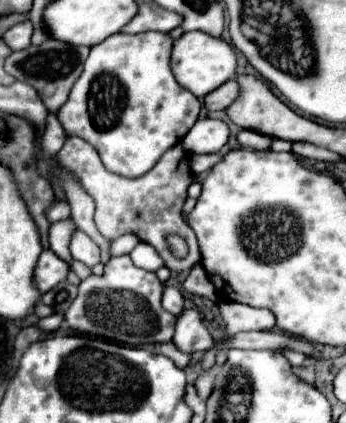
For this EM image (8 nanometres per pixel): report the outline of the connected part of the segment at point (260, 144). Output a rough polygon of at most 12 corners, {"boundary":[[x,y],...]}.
{"boundary":[[242,130],[236,140],[242,148],[268,150],[270,138]]}

